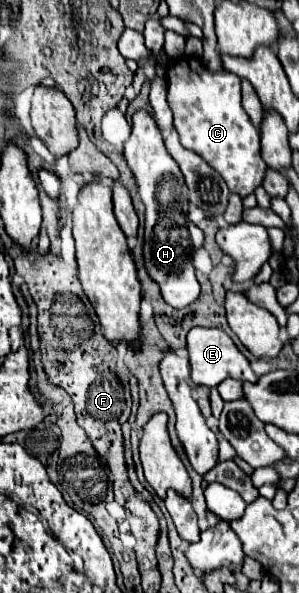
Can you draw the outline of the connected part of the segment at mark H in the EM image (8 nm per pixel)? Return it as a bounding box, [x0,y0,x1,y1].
[125,110,199,308]

